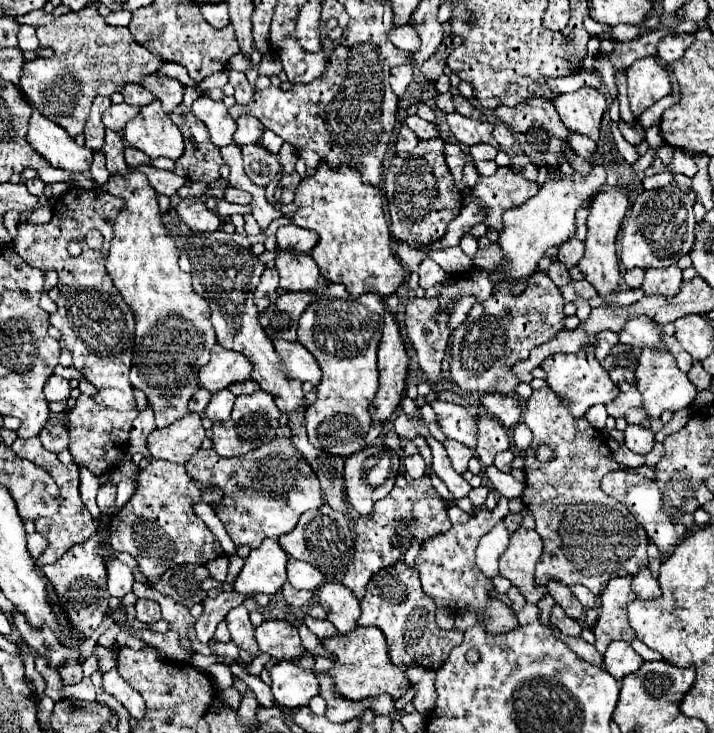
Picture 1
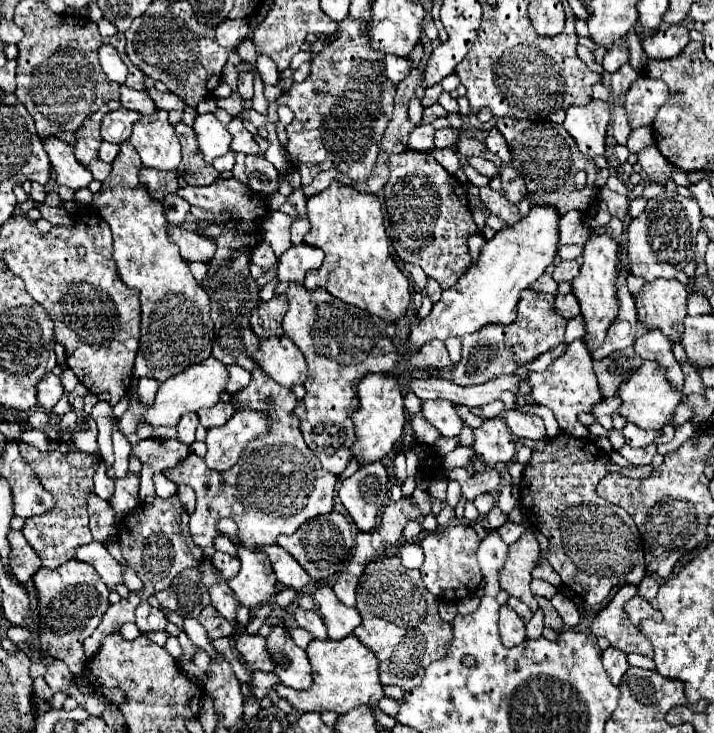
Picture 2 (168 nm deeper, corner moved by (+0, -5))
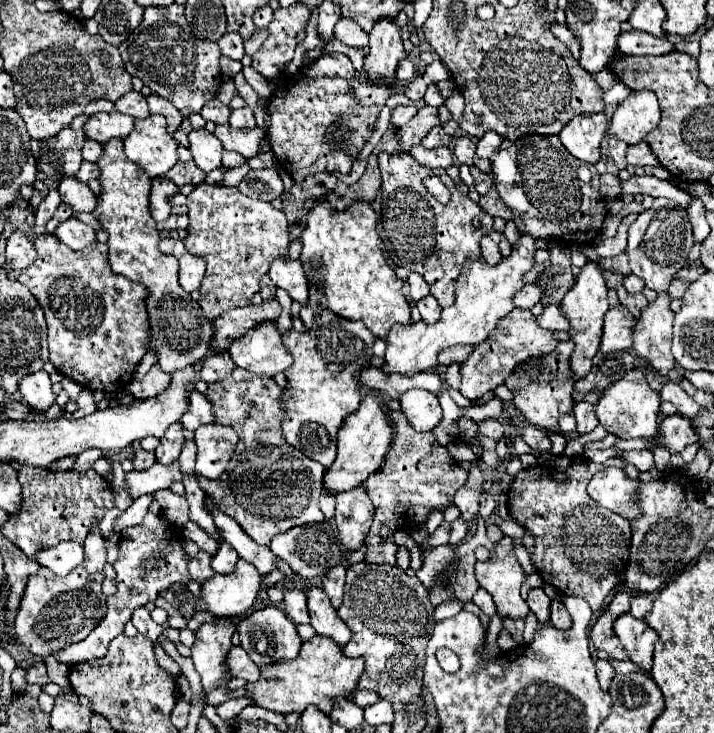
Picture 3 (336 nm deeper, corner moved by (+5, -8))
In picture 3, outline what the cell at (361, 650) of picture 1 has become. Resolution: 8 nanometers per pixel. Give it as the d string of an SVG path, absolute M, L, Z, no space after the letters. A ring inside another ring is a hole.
M314 636L302 644L296 660L284 660L262 668L262 678L254 684L246 684L248 696L262 708L274 710L280 714L304 712L308 706L320 708L324 714L330 714L334 708L334 698L354 700L358 688L360 672L364 670L364 658L348 658L342 654L342 648L324 636Z

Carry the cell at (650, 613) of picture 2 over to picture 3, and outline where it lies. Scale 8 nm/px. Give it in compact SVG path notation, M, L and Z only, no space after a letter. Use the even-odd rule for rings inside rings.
M624 614L614 622L614 632L628 650L630 660L642 666L646 672L650 672L652 650L654 650L654 642L658 640L658 634L650 630L644 620L636 620L630 614Z

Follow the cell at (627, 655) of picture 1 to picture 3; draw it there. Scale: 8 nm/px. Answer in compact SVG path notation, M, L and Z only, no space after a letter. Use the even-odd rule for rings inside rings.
M596 660L596 670L598 670L598 680L600 680L600 688L608 690L610 682L614 678L614 668L610 664L610 660Z

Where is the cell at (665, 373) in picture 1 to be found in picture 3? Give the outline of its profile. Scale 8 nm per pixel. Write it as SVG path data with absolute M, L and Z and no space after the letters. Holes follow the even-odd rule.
M640 368L630 370L628 376L624 376L622 380L618 380L610 388L606 388L602 392L602 398L596 404L596 416L598 416L600 424L610 434L616 434L618 438L652 438L652 436L656 436L658 410L660 410L660 396L656 390L650 388L650 384L644 376L644 370L640 370Z

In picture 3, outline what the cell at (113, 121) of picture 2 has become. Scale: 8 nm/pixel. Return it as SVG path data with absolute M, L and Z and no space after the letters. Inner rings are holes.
M116 108L112 112L98 112L92 114L88 124L84 126L86 136L90 140L96 140L100 144L106 144L112 138L124 140L134 128L134 118L128 114L118 112Z

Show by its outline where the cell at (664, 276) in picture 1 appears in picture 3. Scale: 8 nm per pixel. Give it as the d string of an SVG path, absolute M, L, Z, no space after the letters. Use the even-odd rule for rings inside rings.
M660 292L654 302L642 308L640 318L634 326L634 352L648 360L664 376L674 368L672 356L672 322L674 312L670 310L668 292Z

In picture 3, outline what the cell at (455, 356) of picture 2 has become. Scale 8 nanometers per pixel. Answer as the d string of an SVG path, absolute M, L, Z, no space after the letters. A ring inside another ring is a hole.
M450 364L444 372L444 380L450 388L458 390L460 388L460 364Z

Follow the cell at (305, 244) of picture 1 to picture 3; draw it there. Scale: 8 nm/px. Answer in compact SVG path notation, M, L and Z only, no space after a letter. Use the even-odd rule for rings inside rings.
M274 260L268 276L278 288L284 288L292 300L298 300L300 304L308 302L308 278L300 260Z

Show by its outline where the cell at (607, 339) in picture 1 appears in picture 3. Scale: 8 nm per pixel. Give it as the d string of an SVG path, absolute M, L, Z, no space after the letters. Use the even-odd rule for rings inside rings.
M622 304L610 308L604 318L604 334L600 342L600 352L612 354L612 352L622 352L632 348L634 324L636 324L636 318L628 312L628 308L624 308Z

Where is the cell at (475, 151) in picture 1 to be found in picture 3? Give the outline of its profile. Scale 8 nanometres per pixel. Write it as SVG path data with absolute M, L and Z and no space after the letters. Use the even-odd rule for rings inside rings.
M470 166L470 172L472 172L472 178L474 178L474 182L476 182L476 192L478 192L478 194L486 194L486 192L494 186L492 176L484 174L484 172L478 170L476 166Z

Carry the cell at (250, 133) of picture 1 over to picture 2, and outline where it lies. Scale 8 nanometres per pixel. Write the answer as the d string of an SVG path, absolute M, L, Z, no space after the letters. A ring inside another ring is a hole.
M239 115L227 123L227 131L233 135L233 141L231 141L233 151L241 151L245 155L259 155L259 145L253 139L253 135L243 127Z

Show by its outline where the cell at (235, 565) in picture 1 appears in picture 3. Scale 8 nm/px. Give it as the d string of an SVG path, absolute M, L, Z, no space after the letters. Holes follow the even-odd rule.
M222 544L216 552L216 556L212 558L212 568L214 572L218 574L226 574L226 572L232 572L234 566L236 566L236 560L238 560L238 554L236 550L230 546L230 544Z

